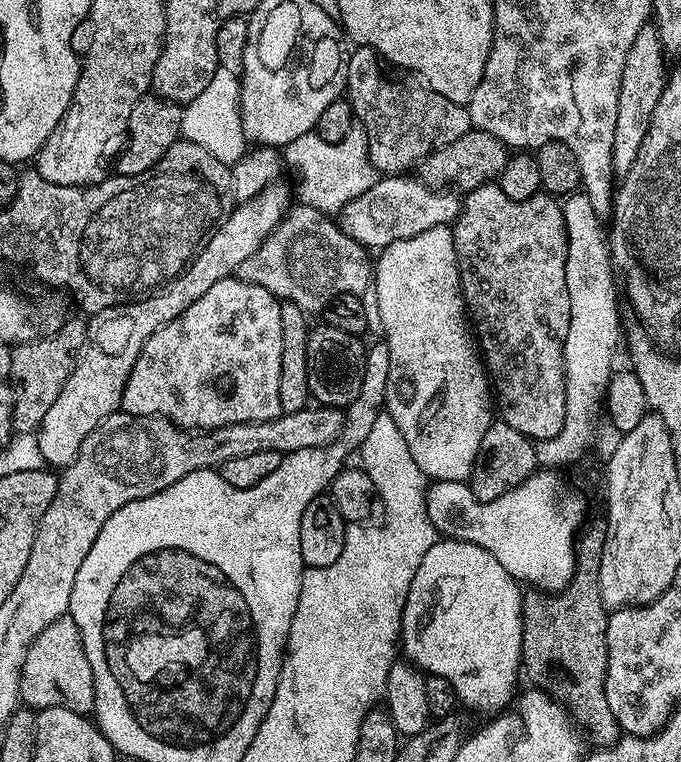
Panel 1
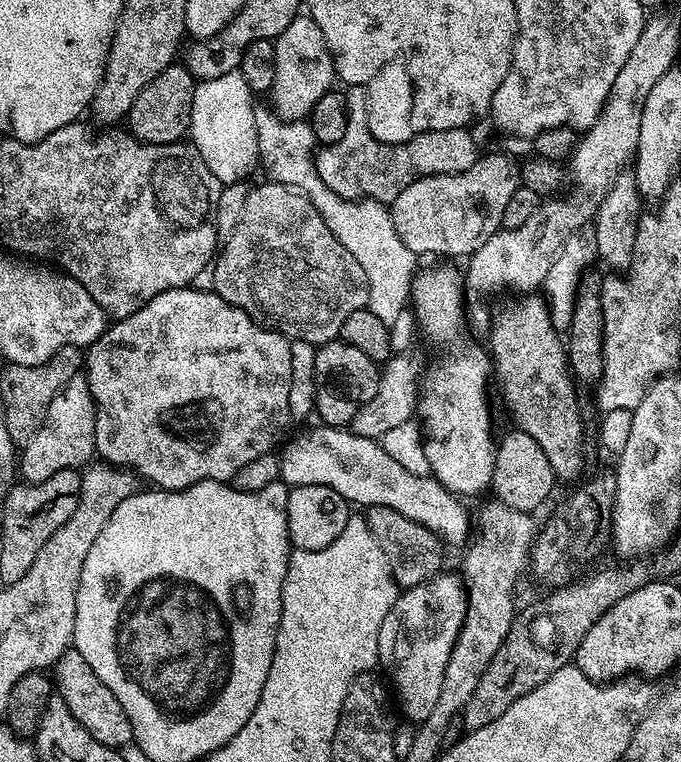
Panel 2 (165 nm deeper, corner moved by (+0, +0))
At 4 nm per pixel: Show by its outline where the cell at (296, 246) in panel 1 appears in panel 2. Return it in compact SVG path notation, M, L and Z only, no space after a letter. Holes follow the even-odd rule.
M275 182L263 183L258 185L257 188L250 189L245 194L244 201L240 204L240 213L236 216L236 225L233 226L232 233L228 236L228 241L225 244L223 241L218 255L211 265L212 287L226 302L238 306L244 312L248 312L257 321L267 322L291 341L301 340L302 342L310 342L319 346L337 339L342 330L342 322L346 322L346 318L350 318L350 314L354 314L354 310L362 310L368 306L366 273L362 270L362 266L358 266L354 254L350 254L350 250L346 250L346 246L342 246L342 242L338 242L338 238L334 238L330 226L326 226L322 214L318 214L318 210L310 203L304 193L298 192L295 188L285 184L277 184Z

